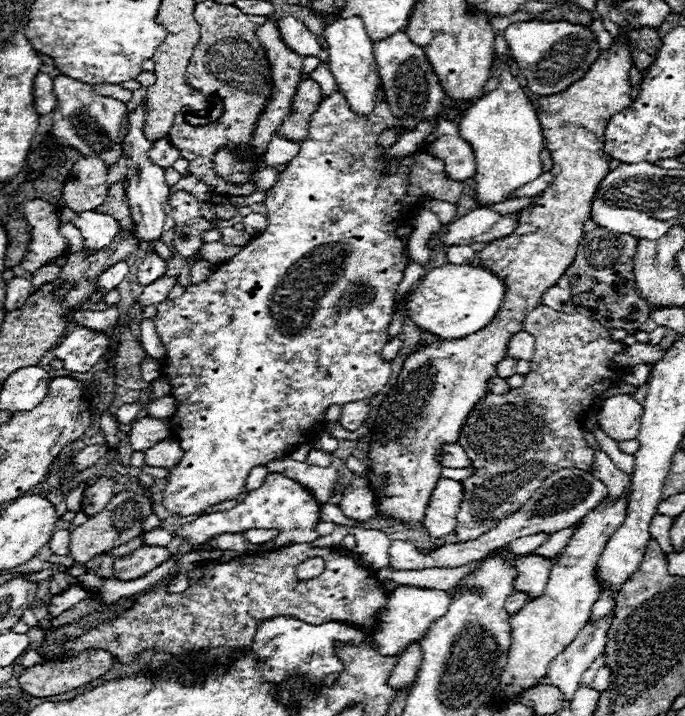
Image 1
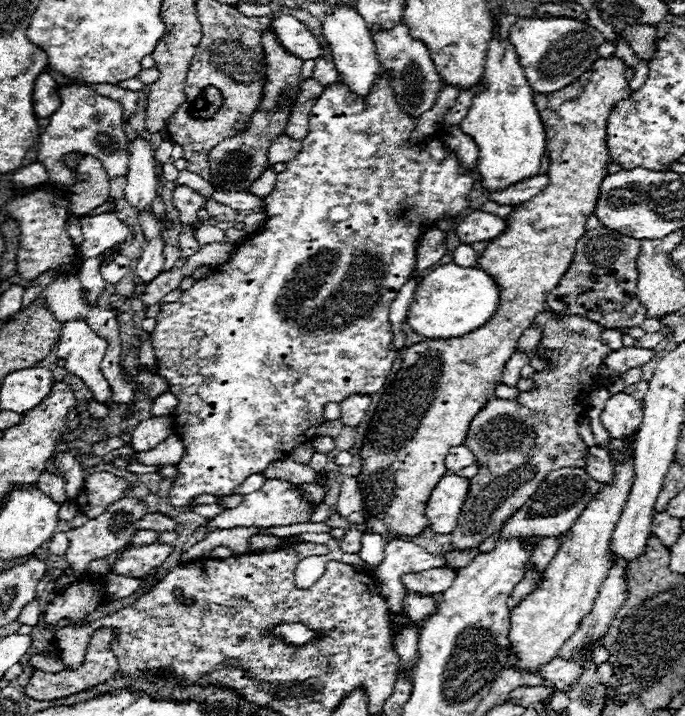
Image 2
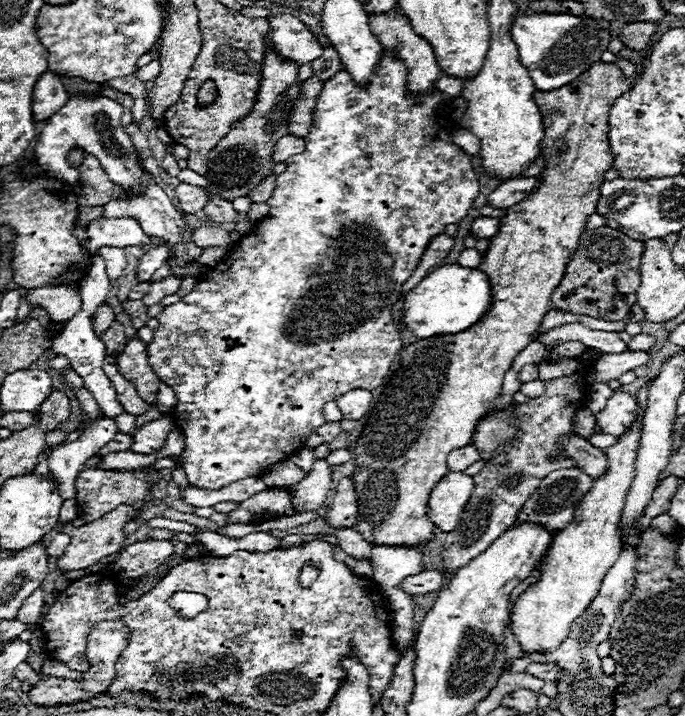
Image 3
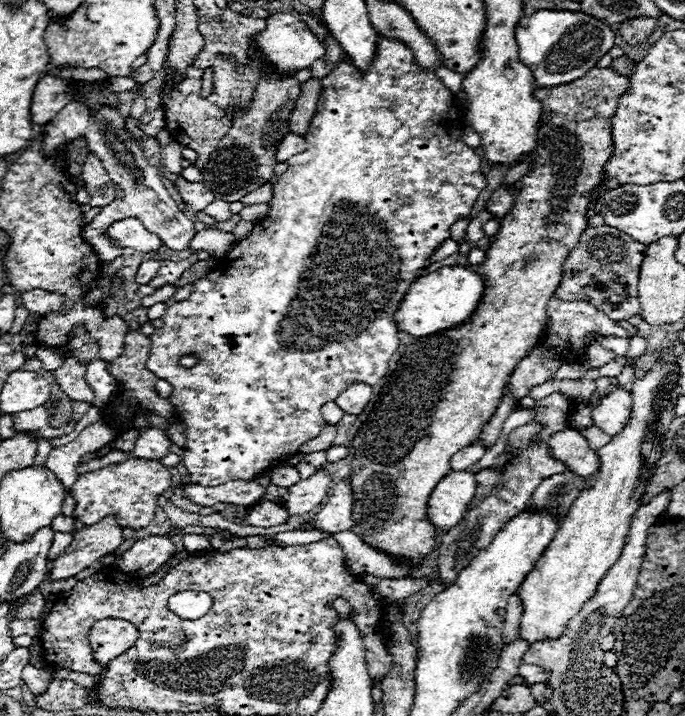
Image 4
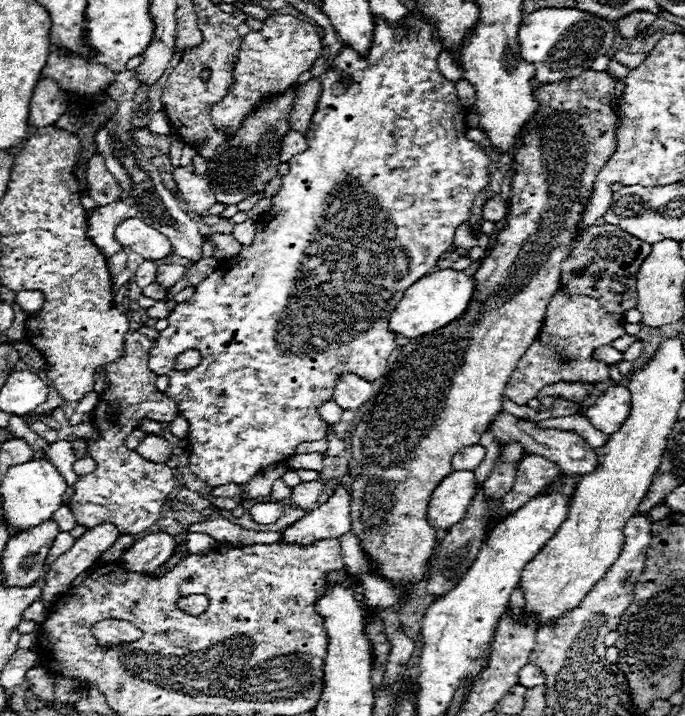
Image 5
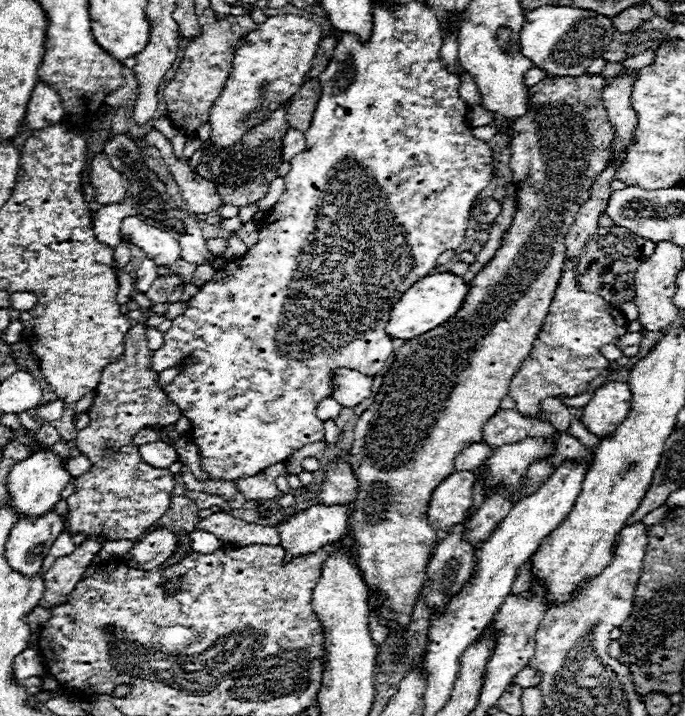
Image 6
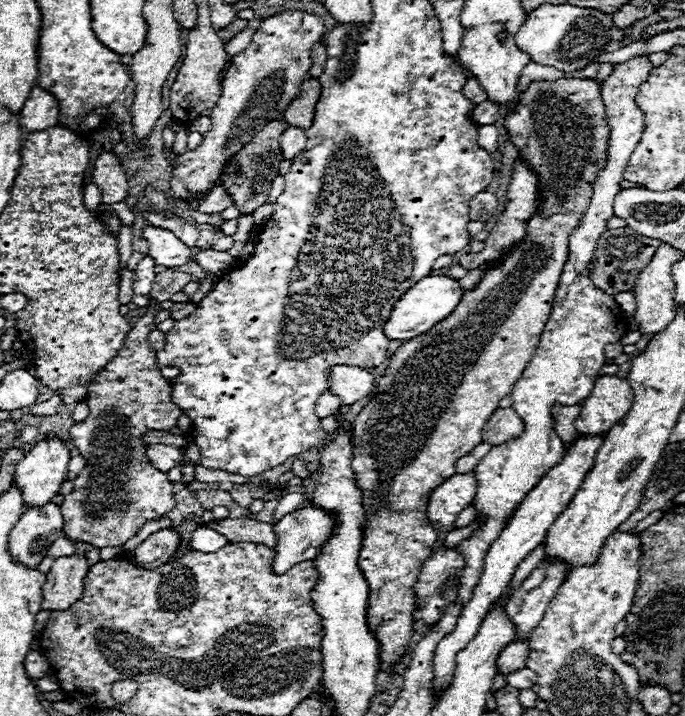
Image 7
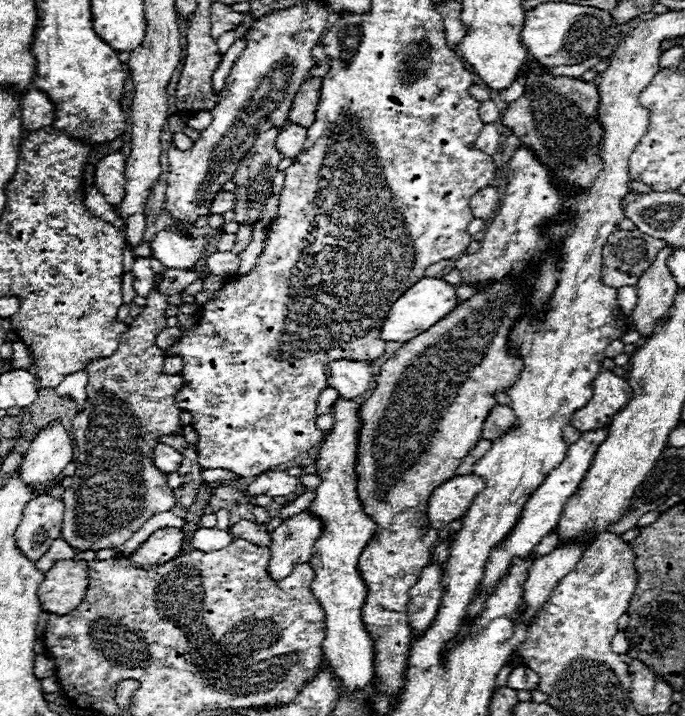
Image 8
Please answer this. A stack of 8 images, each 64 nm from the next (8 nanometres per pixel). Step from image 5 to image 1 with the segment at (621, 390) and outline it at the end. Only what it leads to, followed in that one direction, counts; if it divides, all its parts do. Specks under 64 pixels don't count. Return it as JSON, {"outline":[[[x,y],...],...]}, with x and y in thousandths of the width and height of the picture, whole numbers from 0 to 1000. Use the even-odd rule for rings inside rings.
{"outline":[[[902,550],[882,559],[873,578],[873,592],[899,617],[926,615],[934,603],[937,564],[931,564],[920,550]]]}

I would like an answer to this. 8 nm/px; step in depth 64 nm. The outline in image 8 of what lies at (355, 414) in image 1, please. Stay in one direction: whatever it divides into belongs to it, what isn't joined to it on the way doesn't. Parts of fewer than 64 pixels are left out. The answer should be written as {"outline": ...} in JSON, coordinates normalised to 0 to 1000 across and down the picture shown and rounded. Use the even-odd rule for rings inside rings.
{"outline":[[[488,503],[476,511],[479,536],[502,556],[523,556],[543,534],[540,511],[520,503]]]}

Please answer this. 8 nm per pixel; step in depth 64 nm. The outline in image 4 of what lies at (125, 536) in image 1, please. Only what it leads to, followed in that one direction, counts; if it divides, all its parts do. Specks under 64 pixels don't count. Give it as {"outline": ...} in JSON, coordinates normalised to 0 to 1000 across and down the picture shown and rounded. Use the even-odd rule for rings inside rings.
{"outline":[[[86,719],[76,728],[74,737],[79,742],[105,743],[108,740],[108,722]],[[166,721],[149,726],[146,732],[126,735],[123,740],[111,740],[105,749],[108,757],[76,785],[70,799],[76,813],[111,804],[123,793],[134,791],[143,779],[149,779],[149,774],[161,774],[181,757],[178,737],[169,732]]]}

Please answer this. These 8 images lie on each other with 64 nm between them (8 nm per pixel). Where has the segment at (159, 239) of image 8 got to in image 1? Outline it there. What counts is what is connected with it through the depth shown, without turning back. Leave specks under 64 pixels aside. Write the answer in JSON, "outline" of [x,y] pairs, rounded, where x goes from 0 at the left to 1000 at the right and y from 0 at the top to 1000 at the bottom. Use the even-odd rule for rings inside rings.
{"outline":[[[91,291],[91,313],[105,310],[117,318],[123,335],[126,335],[126,352],[134,355],[140,349],[149,349],[152,344],[164,341],[164,335],[172,330],[175,324],[175,313],[172,307],[166,307],[158,299],[143,299],[137,293],[131,296],[105,296],[102,291]]]}

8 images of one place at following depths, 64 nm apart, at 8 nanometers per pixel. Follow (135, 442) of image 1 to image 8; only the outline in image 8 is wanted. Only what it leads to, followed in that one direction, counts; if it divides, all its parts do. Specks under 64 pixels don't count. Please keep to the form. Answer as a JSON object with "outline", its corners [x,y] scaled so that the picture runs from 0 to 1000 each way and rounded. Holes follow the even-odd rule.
{"outline":[[[231,620],[231,623],[225,626],[225,642],[228,642],[228,651],[231,651],[236,659],[248,662],[248,659],[257,659],[257,656],[263,654],[269,637],[266,637],[257,626],[251,626],[251,623],[245,623],[245,620]]]}

